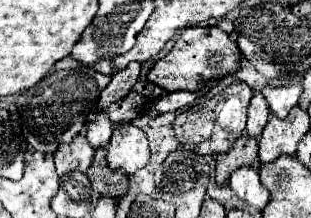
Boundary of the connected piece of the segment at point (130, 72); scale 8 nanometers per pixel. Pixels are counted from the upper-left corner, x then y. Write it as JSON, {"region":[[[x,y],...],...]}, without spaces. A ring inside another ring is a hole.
{"region":[[[132,61],[132,63],[128,63],[126,69],[120,69],[118,73],[112,75],[110,85],[102,91],[100,101],[98,101],[98,109],[100,109],[100,111],[106,109],[110,103],[120,101],[120,99],[124,99],[124,97],[128,95],[128,91],[132,89],[132,85],[138,81],[140,67],[142,67],[142,63]]]}

